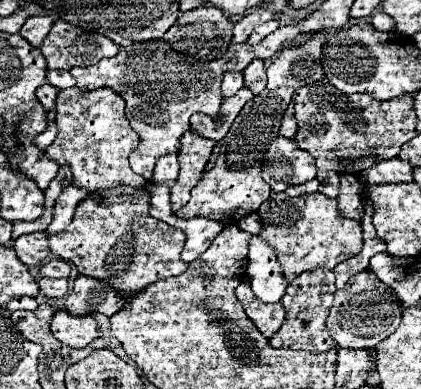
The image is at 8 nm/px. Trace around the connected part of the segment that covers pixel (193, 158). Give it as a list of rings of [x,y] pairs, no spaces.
[[[188,130],[182,136],[182,148],[178,152],[180,172],[178,172],[176,184],[170,190],[172,212],[178,212],[184,204],[188,204],[190,190],[200,182],[202,170],[204,170],[206,162],[210,160],[212,148],[214,148],[212,140],[204,140],[198,134],[194,134],[192,130]]]

